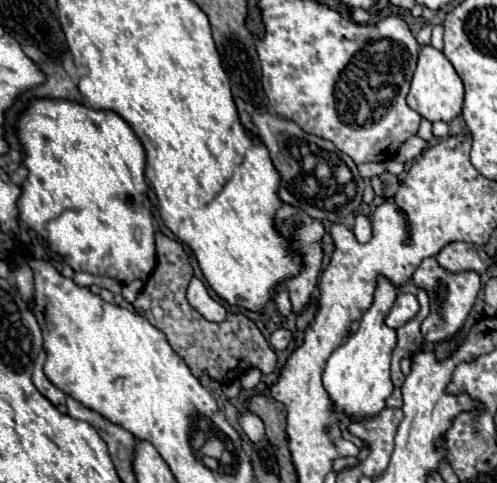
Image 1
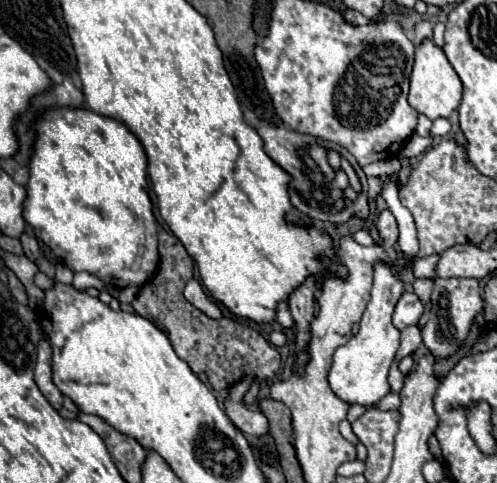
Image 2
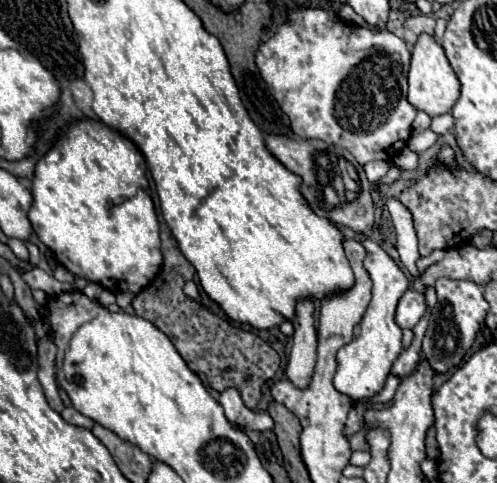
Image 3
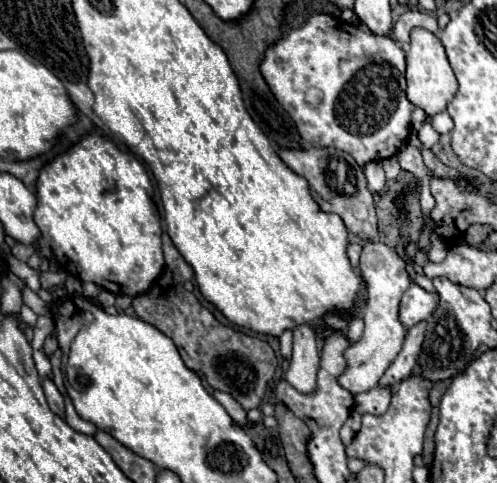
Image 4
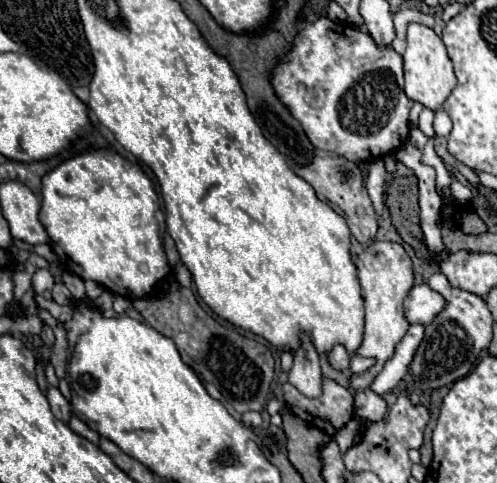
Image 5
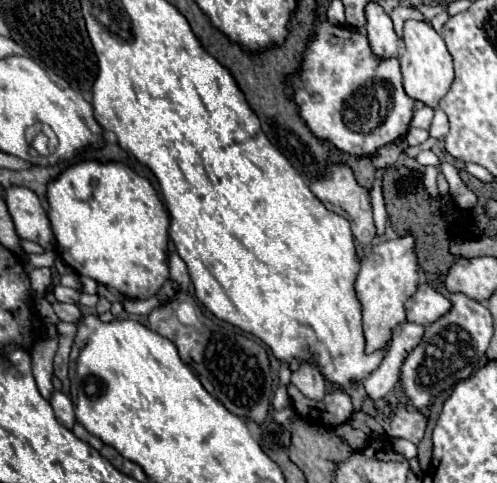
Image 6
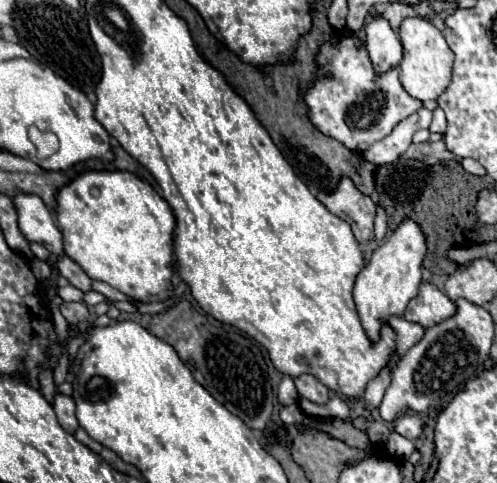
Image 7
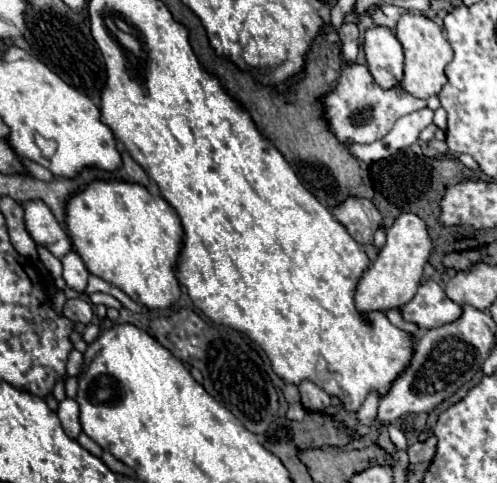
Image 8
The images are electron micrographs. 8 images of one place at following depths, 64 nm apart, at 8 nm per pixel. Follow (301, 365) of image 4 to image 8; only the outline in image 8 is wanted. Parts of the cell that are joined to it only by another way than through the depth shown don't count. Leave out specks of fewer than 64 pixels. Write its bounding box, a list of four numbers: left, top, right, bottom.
[298,380,332,412]

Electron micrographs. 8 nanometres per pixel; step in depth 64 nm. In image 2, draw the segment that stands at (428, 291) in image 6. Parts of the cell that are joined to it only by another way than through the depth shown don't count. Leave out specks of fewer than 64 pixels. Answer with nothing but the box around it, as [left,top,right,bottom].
[392,292,424,330]

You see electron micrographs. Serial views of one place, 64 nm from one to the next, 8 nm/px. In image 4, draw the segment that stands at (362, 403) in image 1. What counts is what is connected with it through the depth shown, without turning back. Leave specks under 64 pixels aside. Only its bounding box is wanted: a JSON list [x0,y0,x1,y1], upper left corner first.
[338,242,410,394]

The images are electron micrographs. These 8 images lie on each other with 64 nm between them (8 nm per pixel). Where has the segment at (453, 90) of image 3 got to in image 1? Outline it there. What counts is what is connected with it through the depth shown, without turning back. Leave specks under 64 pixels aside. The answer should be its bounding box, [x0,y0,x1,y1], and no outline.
[408,44,464,122]

